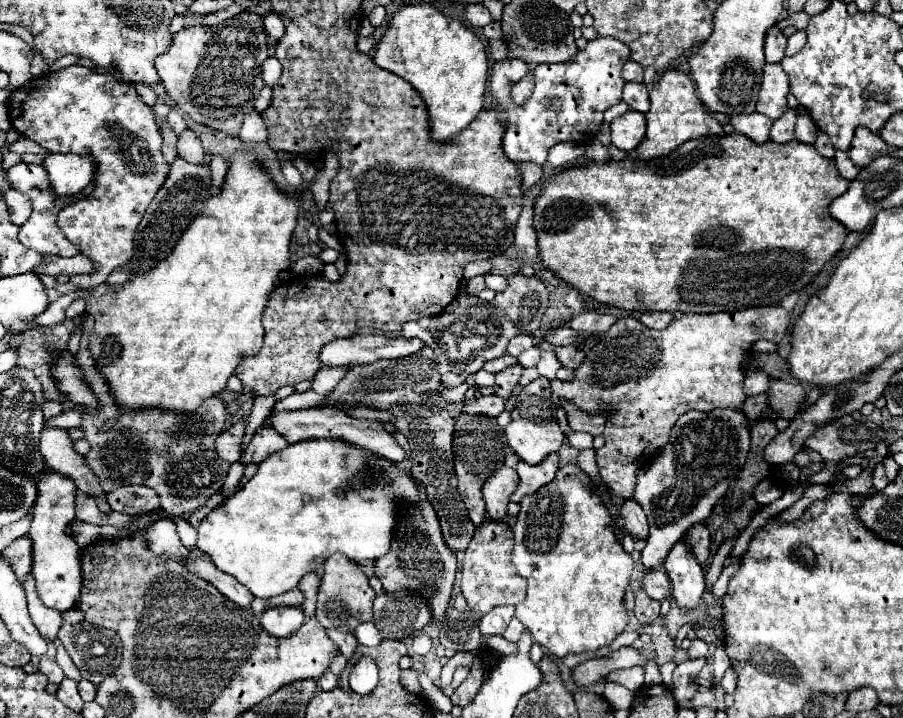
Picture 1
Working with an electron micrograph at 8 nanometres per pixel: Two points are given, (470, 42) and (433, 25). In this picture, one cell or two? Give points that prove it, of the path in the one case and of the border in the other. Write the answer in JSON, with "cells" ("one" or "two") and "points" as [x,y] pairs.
{"cells":"one","points":[[461,46]]}

